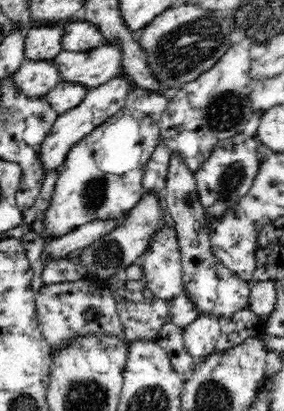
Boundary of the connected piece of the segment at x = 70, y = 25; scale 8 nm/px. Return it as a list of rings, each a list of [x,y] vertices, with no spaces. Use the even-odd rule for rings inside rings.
[[[74,18],[62,24],[61,27],[62,50],[89,51],[107,43],[101,35],[101,30],[91,22]]]

